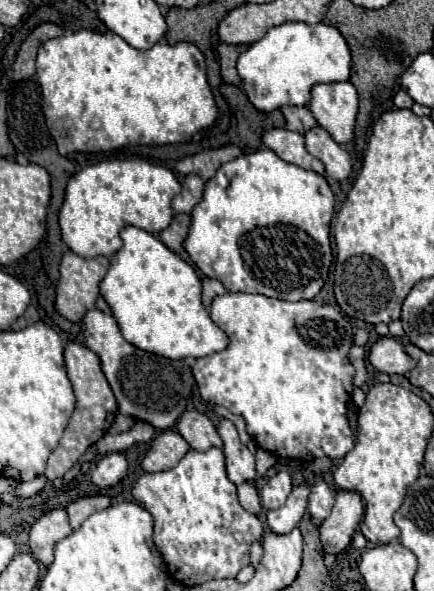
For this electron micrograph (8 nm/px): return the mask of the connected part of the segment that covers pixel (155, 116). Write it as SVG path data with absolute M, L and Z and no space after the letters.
M78 30L74 34L68 34L68 36L60 36L60 38L52 38L48 42L44 42L38 50L38 58L36 58L36 76L38 76L38 82L42 86L42 110L44 110L44 118L46 118L46 126L52 134L52 138L56 140L56 146L58 146L58 152L62 156L70 154L70 152L108 152L108 150L118 150L118 148L124 148L124 146L138 146L138 144L144 144L144 146L162 146L162 144L178 144L178 142L186 142L192 138L194 132L202 130L202 128L208 128L214 124L214 120L218 118L218 106L216 106L216 100L214 100L214 94L208 86L208 80L206 80L206 64L204 64L204 56L202 52L190 44L190 42L178 42L178 44L156 44L152 46L150 50L136 50L132 48L128 42L124 42L118 34L112 34L112 32L106 32L106 34L100 34L100 32L92 32L92 30Z

